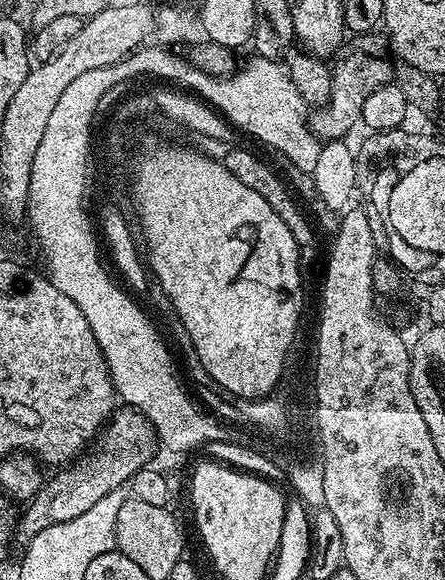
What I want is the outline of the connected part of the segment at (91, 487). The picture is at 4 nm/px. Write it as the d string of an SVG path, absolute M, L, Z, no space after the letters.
M129 407L119 408L111 413L96 444L87 448L81 457L71 461L69 465L59 468L55 477L47 476L40 491L36 491L34 498L21 510L17 544L20 543L19 546L22 547L29 545L30 540L46 527L56 527L56 523L68 523L68 519L84 515L84 511L89 511L99 499L104 499L108 491L123 488L131 477L153 462L150 460L154 457L154 448L157 450L159 445L154 428L143 413Z

